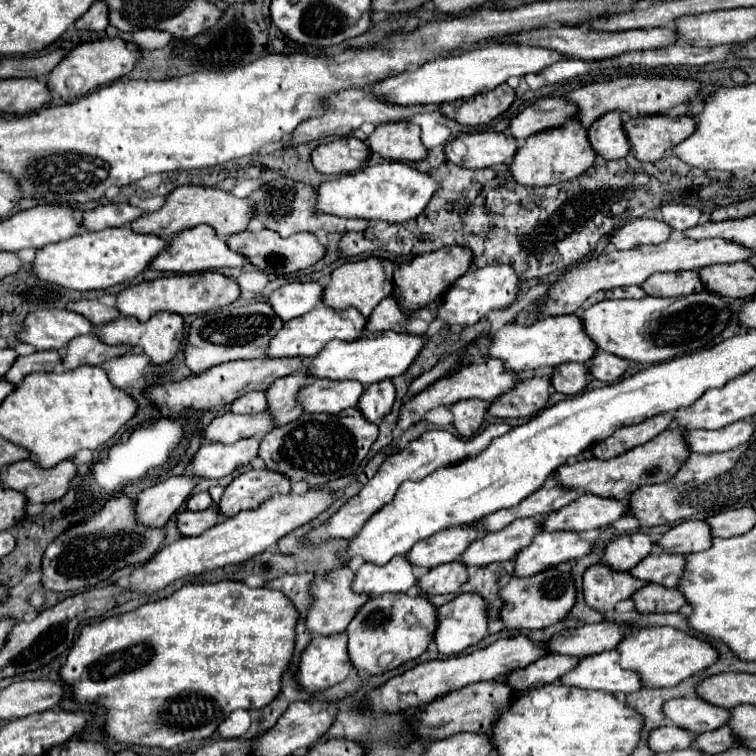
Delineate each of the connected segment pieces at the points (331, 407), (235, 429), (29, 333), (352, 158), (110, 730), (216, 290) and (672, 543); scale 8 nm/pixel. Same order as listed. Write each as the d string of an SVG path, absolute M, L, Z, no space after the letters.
M314 378L310 386L300 390L298 400L304 404L306 412L338 414L350 406L358 406L362 392L364 384L358 380Z
M268 410L258 414L222 414L216 416L204 430L204 438L208 442L224 442L232 444L240 438L264 438L272 428L276 426L276 420Z
M52 308L30 312L18 338L32 344L36 350L62 350L68 346L68 340L82 334L92 334L92 330L94 324L82 314Z
M346 136L328 144L320 144L312 152L312 164L322 174L348 174L362 168L368 156L370 148L366 142Z
M222 580L222 582L214 582L214 584L188 584L188 586L182 586L180 590L176 590L168 598L148 602L148 604L138 606L132 612L108 616L100 622L84 626L80 630L78 640L70 648L64 666L60 668L60 680L64 684L70 684L74 702L78 702L78 704L98 704L100 708L104 708L106 720L104 720L104 726L102 726L102 734L106 738L114 738L118 744L128 744L128 746L150 746L150 748L170 750L170 748L176 748L184 742L210 738L216 732L218 724L238 708L258 710L258 708L262 708L264 704L270 704L276 698L276 694L280 690L280 678L282 678L282 674L288 668L288 662L292 658L296 620L298 620L298 612L294 610L292 602L278 590L248 588L242 582L230 582L230 580Z
M196 272L196 274L174 274L168 278L158 278L152 282L140 282L136 286L130 286L118 294L116 308L124 316L138 316L138 320L144 322L160 310L176 312L182 316L188 314L200 316L206 314L208 310L218 310L226 304L232 304L238 298L240 298L240 286L232 278L220 272Z
M688 520L672 526L656 546L668 554L692 554L702 552L712 546L712 536L708 532L708 524L702 520Z

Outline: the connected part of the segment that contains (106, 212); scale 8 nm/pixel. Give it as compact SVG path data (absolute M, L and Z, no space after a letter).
M106 204L94 208L92 212L84 212L82 224L86 230L104 230L110 226L128 226L144 214L146 212L142 208L130 204Z

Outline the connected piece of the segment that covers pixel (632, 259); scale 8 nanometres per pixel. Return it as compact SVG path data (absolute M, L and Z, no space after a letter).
M670 238L656 246L638 246L630 250L612 250L590 258L588 262L578 264L558 282L554 282L548 290L548 300L540 310L542 316L554 314L574 314L592 294L600 290L610 290L618 286L632 286L642 284L648 276L656 272L678 272L678 270L700 270L712 264L732 264L732 262L748 262L754 256L752 248L744 248L738 242L722 240L722 238L706 238L706 240L692 240L692 238Z

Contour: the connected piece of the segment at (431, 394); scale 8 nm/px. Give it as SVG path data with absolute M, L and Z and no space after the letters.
M488 358L488 360L482 360L478 364L470 364L470 366L464 366L440 380L436 380L434 384L430 384L428 390L422 390L420 394L416 394L412 400L408 400L402 410L400 410L400 418L398 418L398 430L408 430L410 426L414 426L416 422L424 420L424 414L430 412L432 408L444 404L444 406L450 406L458 400L464 400L464 398L482 398L482 400L496 400L498 396L510 392L518 382L522 380L520 374L516 372L510 372L502 360L498 358Z

